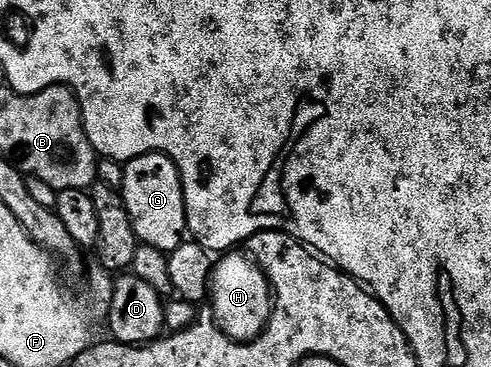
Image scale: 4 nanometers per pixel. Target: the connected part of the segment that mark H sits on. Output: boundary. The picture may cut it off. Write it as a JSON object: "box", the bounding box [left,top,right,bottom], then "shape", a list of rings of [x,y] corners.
{"box":[210,253,272,343],"shape":[[[225,253],[213,267],[210,312],[215,324],[230,340],[249,343],[260,335],[270,320],[272,289],[261,267],[249,255],[236,253]]]}

